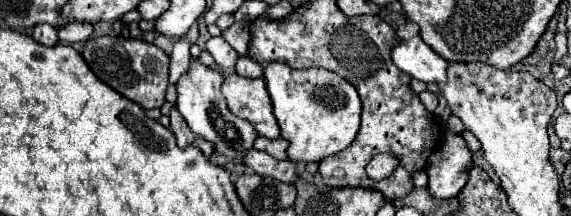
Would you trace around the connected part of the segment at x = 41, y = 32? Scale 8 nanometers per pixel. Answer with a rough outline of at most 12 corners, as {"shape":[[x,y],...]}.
{"shape":[[39,23],[33,39],[47,47],[59,43],[53,25]]}

